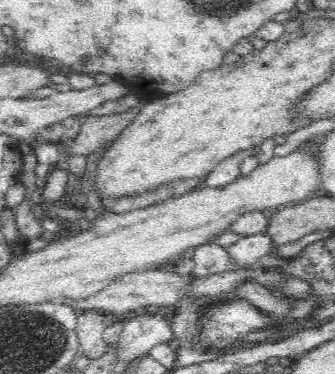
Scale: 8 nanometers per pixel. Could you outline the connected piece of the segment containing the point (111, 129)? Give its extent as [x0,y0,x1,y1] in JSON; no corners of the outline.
[65,103,142,155]

